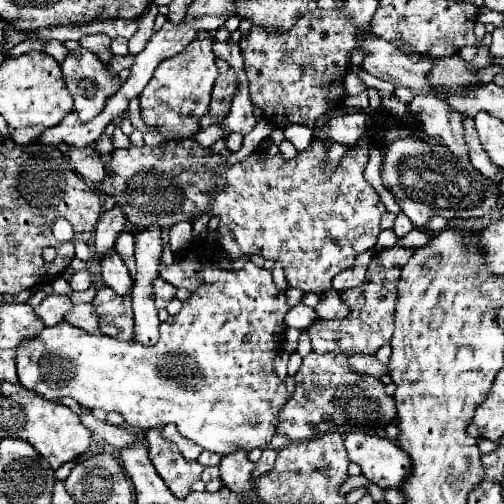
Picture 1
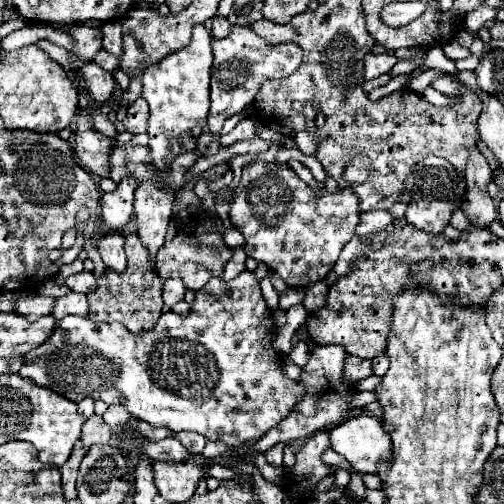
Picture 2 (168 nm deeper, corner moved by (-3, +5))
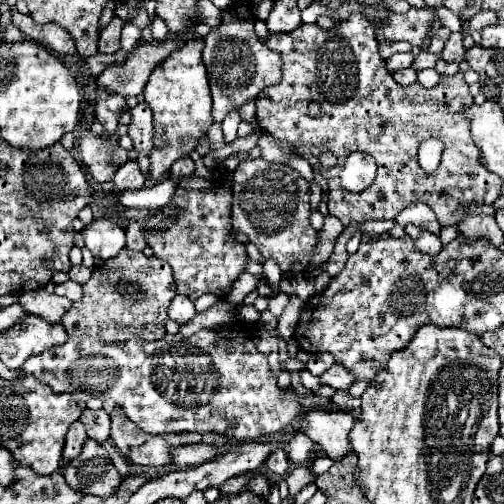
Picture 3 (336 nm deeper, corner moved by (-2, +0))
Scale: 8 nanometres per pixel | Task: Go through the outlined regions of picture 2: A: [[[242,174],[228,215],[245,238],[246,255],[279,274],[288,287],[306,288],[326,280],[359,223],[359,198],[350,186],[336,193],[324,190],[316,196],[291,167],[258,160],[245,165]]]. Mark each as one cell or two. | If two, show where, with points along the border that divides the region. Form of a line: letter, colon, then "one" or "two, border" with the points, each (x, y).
A: one

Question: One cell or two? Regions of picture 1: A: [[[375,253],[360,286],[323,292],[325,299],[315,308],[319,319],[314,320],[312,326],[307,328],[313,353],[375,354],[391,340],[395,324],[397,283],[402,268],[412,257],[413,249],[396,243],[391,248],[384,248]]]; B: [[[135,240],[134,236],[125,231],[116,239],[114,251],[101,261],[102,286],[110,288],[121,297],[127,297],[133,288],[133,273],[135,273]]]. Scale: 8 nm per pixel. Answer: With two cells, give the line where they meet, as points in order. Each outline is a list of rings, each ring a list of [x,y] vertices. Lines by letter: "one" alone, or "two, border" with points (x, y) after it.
A: two, border (341, 291), (339, 295), (346, 303), (349, 311), (342, 318), (319, 319)
B: two, border (115, 250), (123, 262), (131, 274)

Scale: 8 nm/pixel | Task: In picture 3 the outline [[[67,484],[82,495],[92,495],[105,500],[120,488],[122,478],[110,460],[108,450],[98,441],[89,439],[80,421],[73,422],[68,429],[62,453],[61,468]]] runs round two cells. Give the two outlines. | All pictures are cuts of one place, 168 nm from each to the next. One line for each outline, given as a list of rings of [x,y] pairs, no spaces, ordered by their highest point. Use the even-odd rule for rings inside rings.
[[[80,421],[73,422],[68,429],[65,439],[65,446],[62,453],[61,468],[59,471],[63,473],[72,460],[78,458],[85,446],[86,440],[89,440],[85,428]]]
[[[92,439],[86,440],[82,452],[70,462],[63,475],[73,490],[105,501],[115,494],[122,482],[108,450]]]

